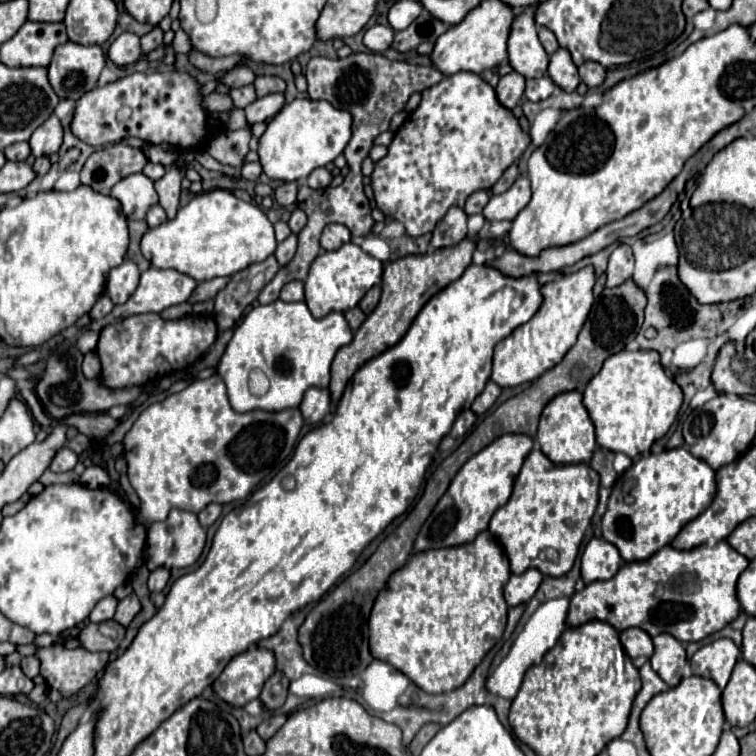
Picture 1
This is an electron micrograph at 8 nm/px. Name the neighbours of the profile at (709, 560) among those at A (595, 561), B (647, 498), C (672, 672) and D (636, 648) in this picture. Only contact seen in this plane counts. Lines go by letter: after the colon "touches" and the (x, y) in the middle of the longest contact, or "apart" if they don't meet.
A: touches (607, 578)
B: touches (648, 557)
C: touches (672, 636)
D: touches (638, 628)

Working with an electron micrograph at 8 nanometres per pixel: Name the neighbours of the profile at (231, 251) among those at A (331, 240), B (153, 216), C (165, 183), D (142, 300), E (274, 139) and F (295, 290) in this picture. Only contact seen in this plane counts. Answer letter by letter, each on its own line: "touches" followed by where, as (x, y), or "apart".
A: apart
B: touches (158, 225)
C: touches (175, 215)
D: touches (176, 270)
E: apart
F: apart

